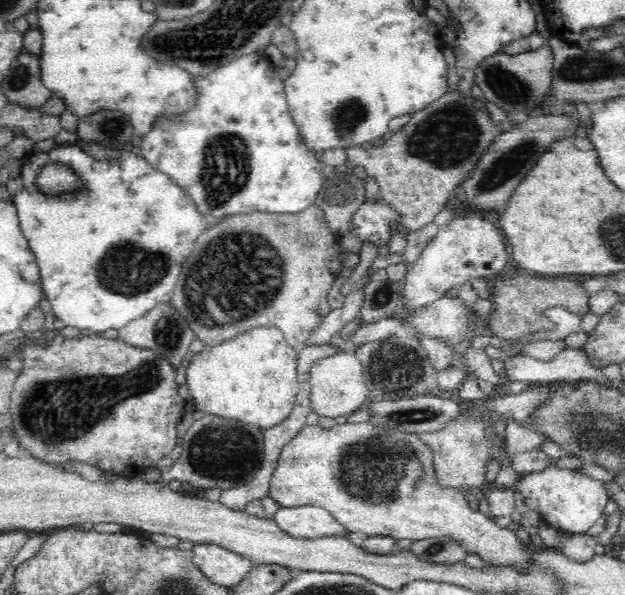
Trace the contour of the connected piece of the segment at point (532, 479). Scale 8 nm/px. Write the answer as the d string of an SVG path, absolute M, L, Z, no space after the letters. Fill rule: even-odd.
M554 463L543 471L521 475L509 490L521 493L529 508L541 512L544 525L560 529L564 533L587 533L599 521L609 501L603 480L593 479L576 470L559 469Z

